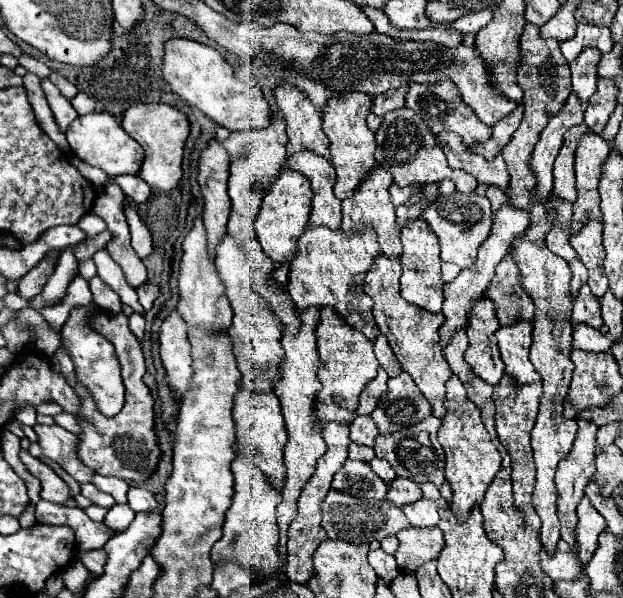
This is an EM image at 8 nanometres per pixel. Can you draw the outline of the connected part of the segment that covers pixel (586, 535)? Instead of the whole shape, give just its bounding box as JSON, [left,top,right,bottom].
[575,497,607,565]

